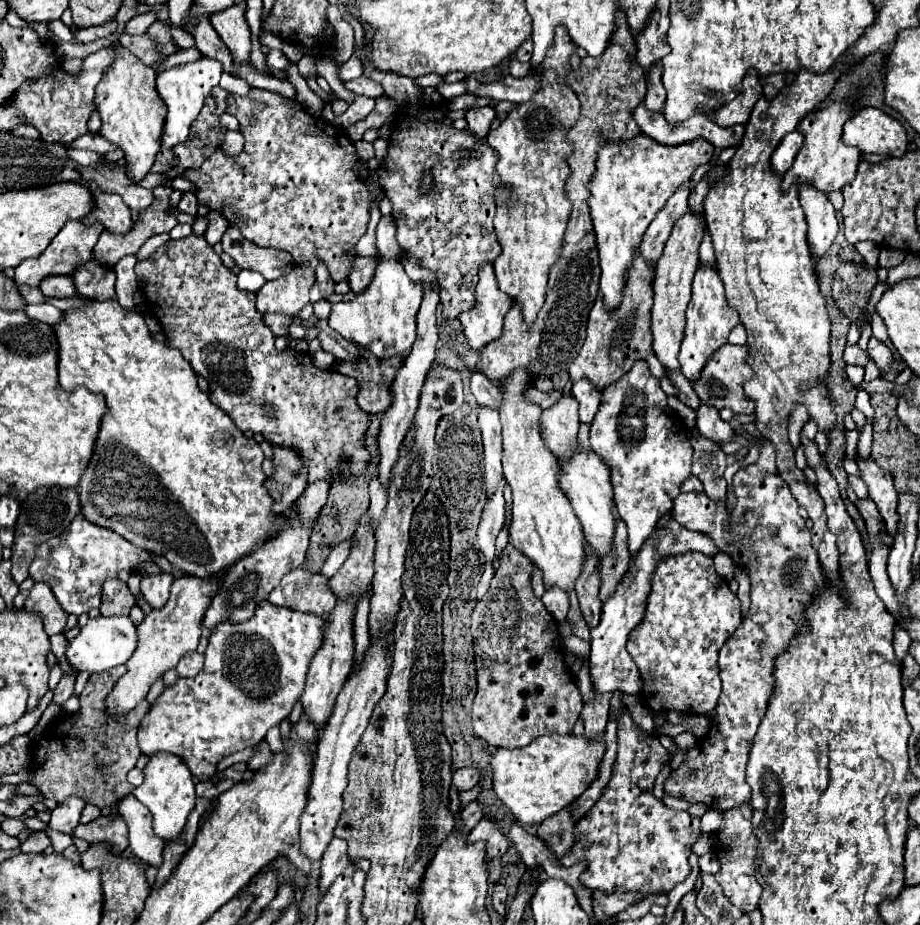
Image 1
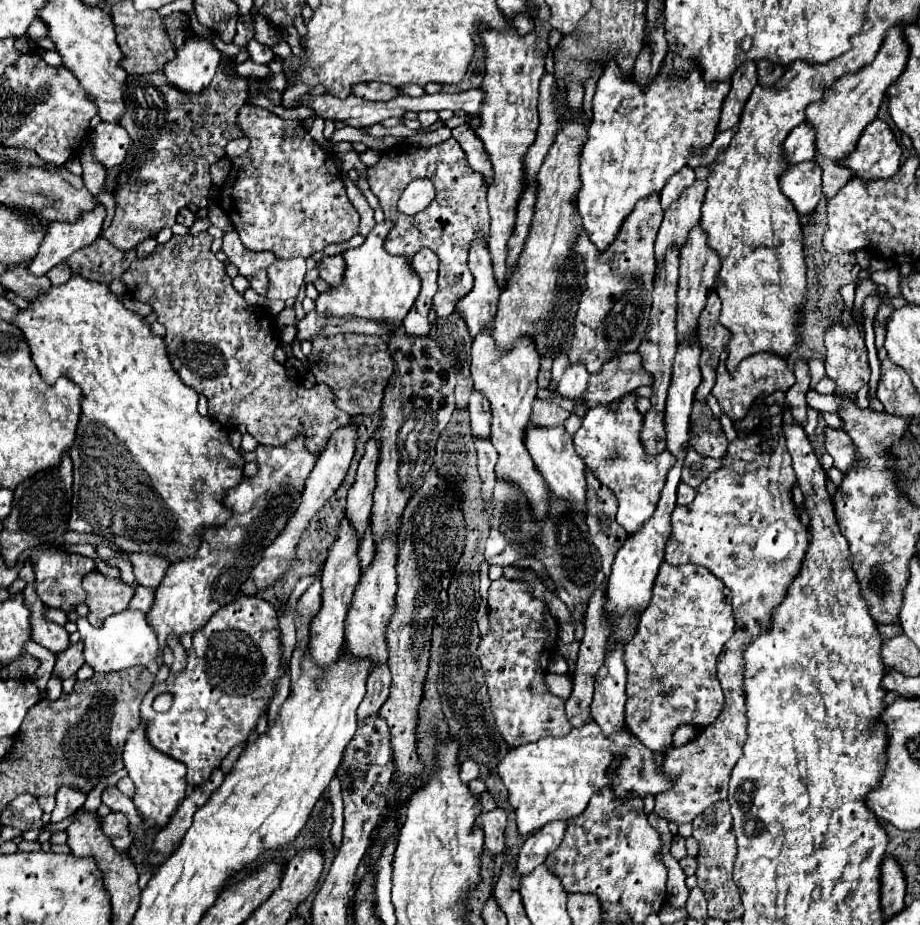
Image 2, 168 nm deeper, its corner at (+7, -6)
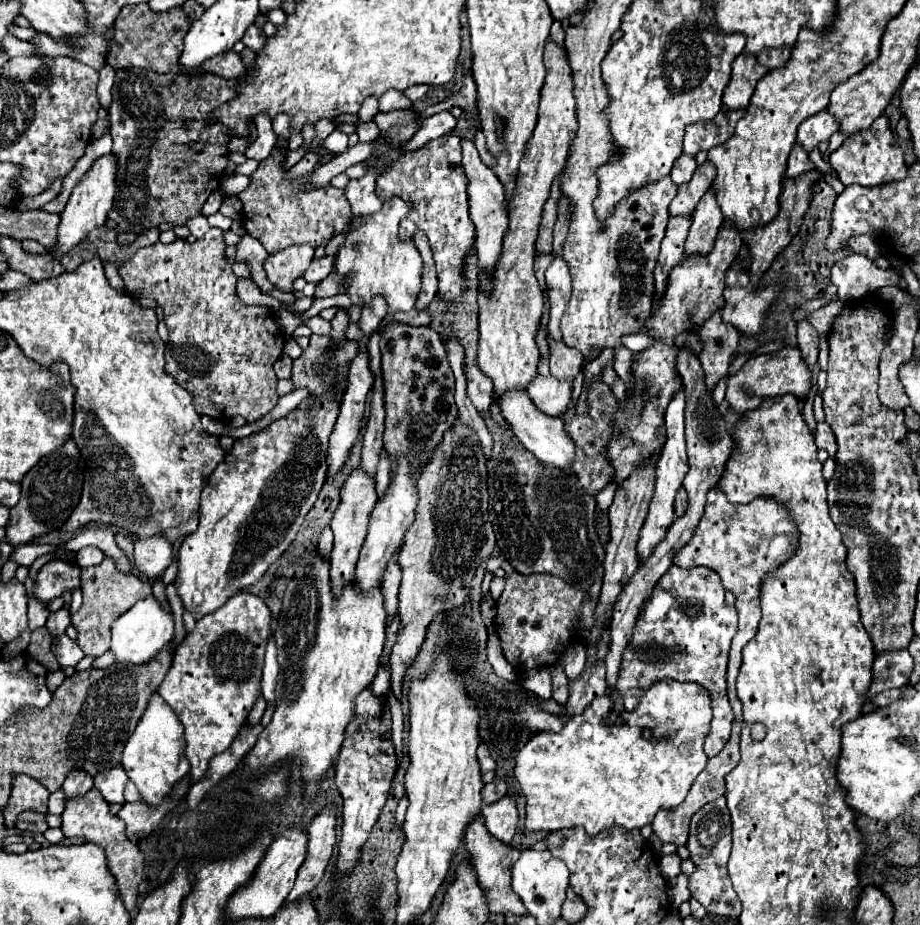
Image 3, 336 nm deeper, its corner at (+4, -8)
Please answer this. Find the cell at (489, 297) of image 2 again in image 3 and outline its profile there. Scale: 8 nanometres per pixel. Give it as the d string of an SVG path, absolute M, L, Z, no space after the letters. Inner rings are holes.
M461 141L463 145L463 167L469 179L469 187L467 187L467 195L469 195L469 213L471 219L475 223L475 249L479 255L479 269L483 271L483 285L487 285L487 271L497 263L499 255L501 255L501 243L503 243L503 235L507 231L507 211L505 207L505 191L501 181L497 179L497 175L481 161L475 143L471 141Z

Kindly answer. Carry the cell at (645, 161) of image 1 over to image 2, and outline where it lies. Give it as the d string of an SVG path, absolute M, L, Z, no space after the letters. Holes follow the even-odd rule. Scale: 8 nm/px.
M674 57L674 69L662 65L658 77L646 89L638 87L632 79L622 79L616 65L606 65L592 99L594 117L588 129L588 143L582 151L582 187L578 191L578 211L584 219L584 231L600 253L604 253L614 243L624 219L632 213L638 201L658 195L668 179L688 165L692 151L706 149L714 141L720 109L728 91L730 81L728 85L716 81L706 83L700 77L700 69L692 69L692 65L688 65L688 61L680 61L680 57Z

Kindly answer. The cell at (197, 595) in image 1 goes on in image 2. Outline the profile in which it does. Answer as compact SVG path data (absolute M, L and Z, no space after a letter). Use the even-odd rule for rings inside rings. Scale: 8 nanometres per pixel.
M300 437L282 447L258 445L256 463L256 477L242 479L242 483L230 489L224 499L234 513L232 519L220 529L208 529L202 535L202 545L196 557L172 563L164 581L160 583L152 609L146 615L148 623L156 631L160 653L168 647L170 637L180 639L184 633L194 635L218 609L236 599L240 581L248 577L252 565L256 565L260 559L264 545L268 545L268 541L272 541L272 537L284 529L284 521L292 517L292 509L296 509L300 501L304 481L308 479L316 457L304 449Z

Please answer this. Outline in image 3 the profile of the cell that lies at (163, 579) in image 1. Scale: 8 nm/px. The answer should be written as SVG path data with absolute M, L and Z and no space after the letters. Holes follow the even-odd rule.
M165 535L135 541L135 565L149 579L159 577L171 563L171 543Z

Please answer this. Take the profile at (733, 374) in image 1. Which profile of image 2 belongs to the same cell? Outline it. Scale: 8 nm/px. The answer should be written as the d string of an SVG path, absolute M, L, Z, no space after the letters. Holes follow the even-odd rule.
M756 353L752 357L746 357L738 367L736 371L730 375L726 371L724 365L718 367L718 385L714 387L714 393L716 393L716 399L722 403L724 399L730 399L732 403L740 403L744 407L750 407L752 401L756 401L756 397L760 395L766 395L766 393L774 393L776 389L780 391L788 391L790 385L794 383L794 373L792 369L788 367L786 359L782 357L776 357L774 353Z

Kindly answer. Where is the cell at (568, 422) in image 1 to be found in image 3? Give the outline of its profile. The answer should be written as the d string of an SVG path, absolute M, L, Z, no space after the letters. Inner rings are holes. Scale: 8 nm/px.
M539 373L527 385L527 393L537 405L537 409L541 409L551 417L557 417L561 411L567 409L571 401L571 389L573 389L571 379L557 379L553 375L539 375Z

